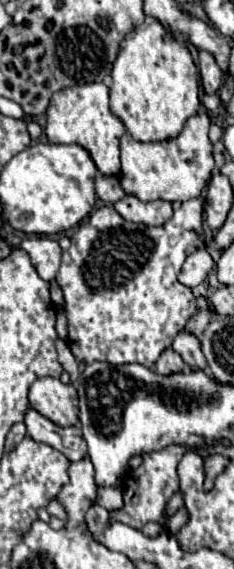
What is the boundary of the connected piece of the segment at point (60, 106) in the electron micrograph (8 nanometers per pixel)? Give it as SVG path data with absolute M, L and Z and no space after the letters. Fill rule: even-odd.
M85 83L75 87L65 87L53 93L47 107L45 133L51 143L77 143L91 153L99 173L117 175L119 173L119 137L125 133L123 121L109 109L109 89L105 83Z

